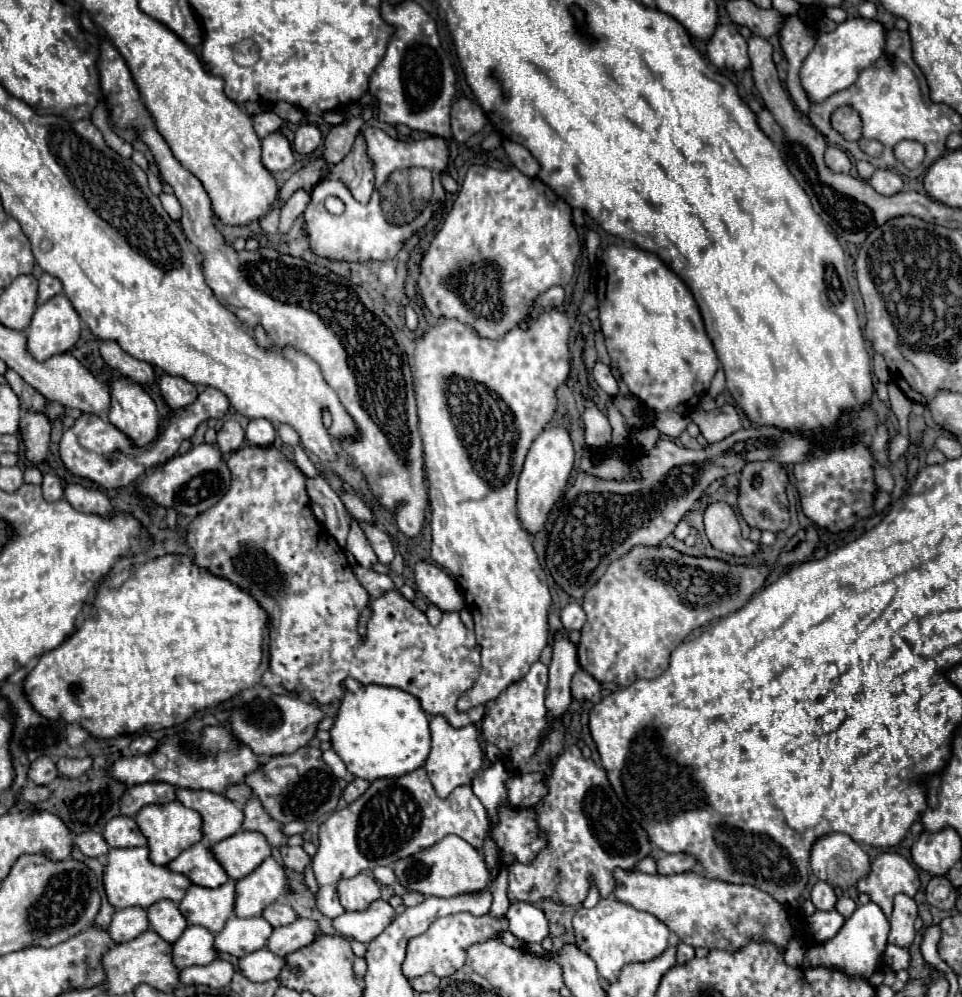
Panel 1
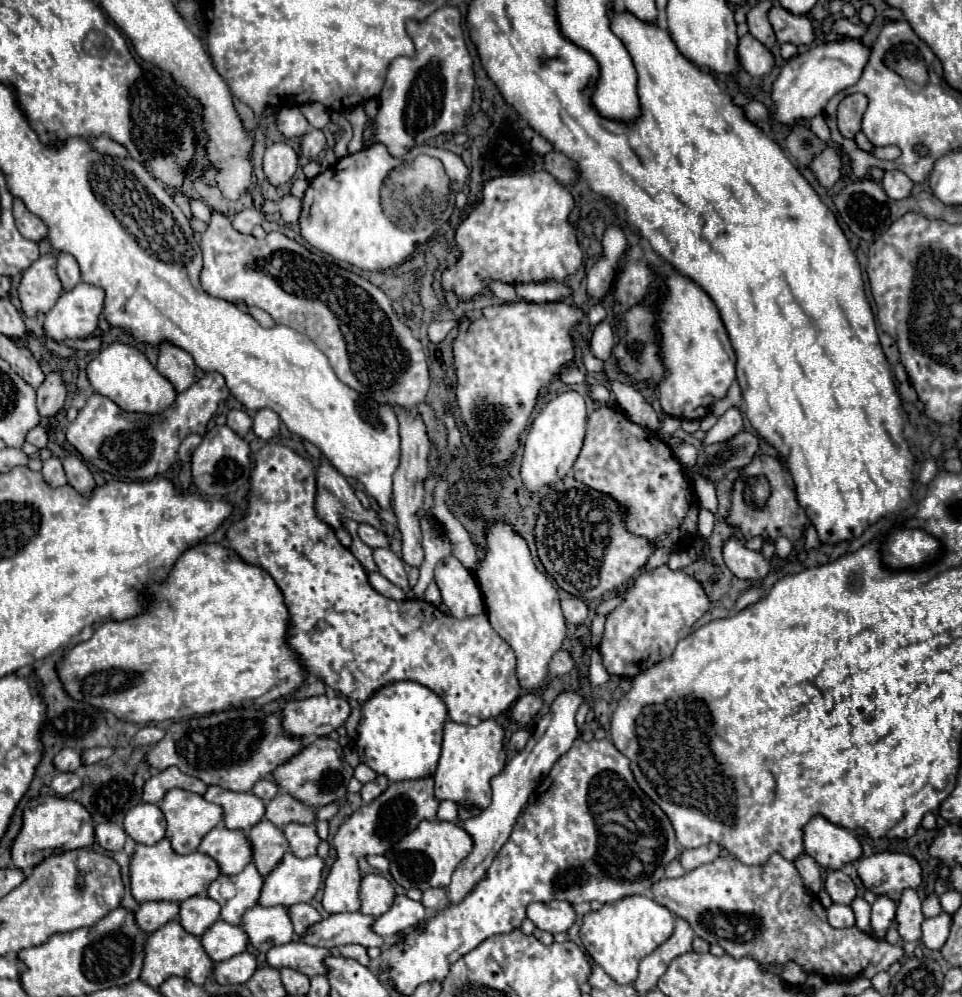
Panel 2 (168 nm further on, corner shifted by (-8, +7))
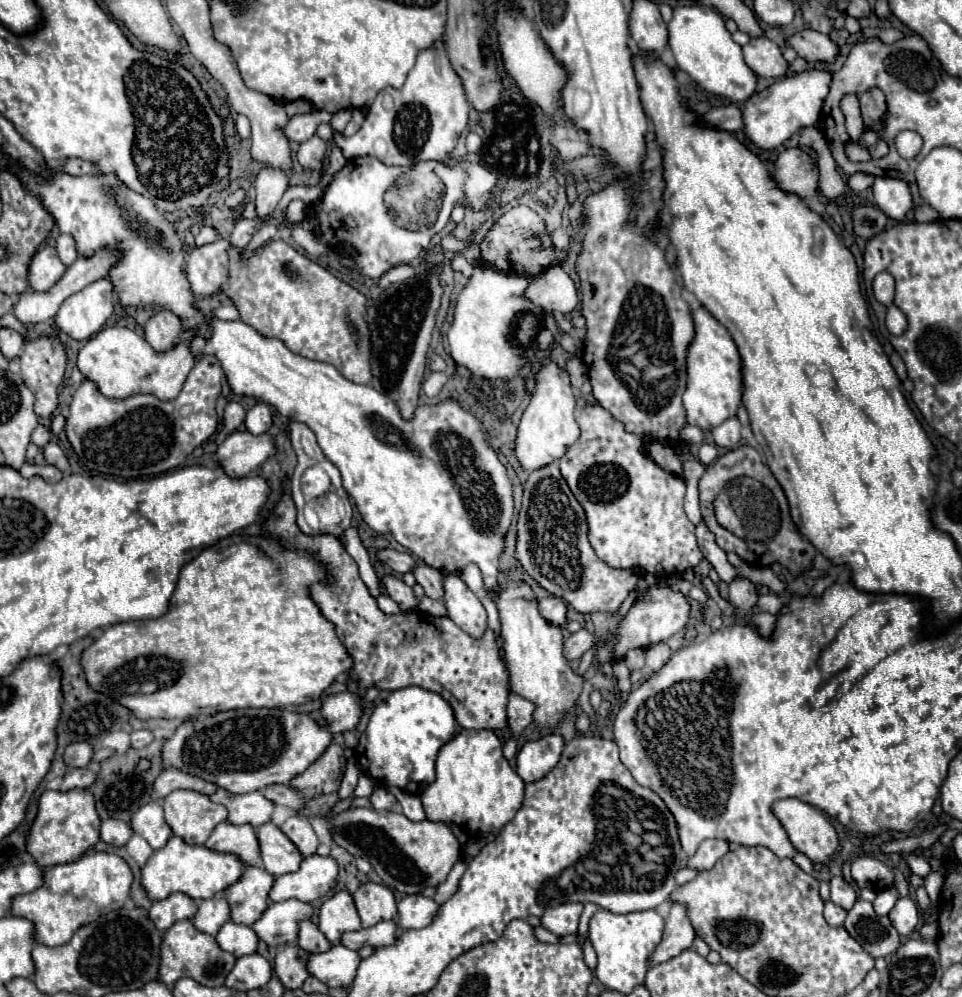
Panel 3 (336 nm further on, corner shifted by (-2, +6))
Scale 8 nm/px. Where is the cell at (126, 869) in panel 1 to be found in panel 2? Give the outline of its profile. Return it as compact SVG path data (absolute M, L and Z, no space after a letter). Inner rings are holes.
M163 838L161 842L153 846L137 844L135 852L129 862L129 878L131 878L131 894L133 898L141 902L149 900L167 900L167 902L181 902L185 898L205 894L207 886L219 876L219 868L215 860L211 860L205 854L193 852L187 856L175 854L169 840Z

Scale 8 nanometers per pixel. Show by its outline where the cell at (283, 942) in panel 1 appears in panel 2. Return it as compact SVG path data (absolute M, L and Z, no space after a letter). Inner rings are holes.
M361 912L329 914L327 918L311 924L303 936L297 936L297 940L319 946L319 948L329 948L333 952L345 944L381 948L383 938L377 936L375 932L371 932L371 924L373 924L373 918L365 916Z

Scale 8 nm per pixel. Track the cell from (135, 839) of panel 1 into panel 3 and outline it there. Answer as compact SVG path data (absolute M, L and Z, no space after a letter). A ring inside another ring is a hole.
M157 801L143 805L143 809L139 809L139 813L135 813L135 817L131 819L131 827L137 835L145 837L153 849L165 847L165 843L173 835L171 827L163 819L163 807Z

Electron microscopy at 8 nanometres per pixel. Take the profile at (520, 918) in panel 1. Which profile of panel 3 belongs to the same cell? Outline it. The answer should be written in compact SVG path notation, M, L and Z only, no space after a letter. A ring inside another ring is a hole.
M563 903L557 907L547 909L547 913L541 917L543 927L549 929L555 935L569 935L577 933L577 923L583 911L583 903Z

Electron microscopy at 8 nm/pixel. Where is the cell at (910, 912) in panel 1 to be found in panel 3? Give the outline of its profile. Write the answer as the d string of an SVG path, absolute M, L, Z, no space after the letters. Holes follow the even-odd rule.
M899 897L899 901L895 903L895 907L889 913L889 919L901 935L911 935L917 929L921 915L909 897Z

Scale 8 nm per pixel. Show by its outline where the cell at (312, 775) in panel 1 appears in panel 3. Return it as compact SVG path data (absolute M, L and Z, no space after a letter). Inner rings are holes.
M333 743L307 773L301 773L291 781L291 787L305 791L309 795L325 795L325 793L335 793L341 785L343 779L343 769L345 769L345 757L343 757L343 745Z

